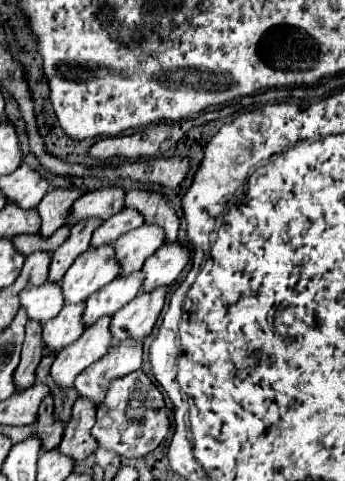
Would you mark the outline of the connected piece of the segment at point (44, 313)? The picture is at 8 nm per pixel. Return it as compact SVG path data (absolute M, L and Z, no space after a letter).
M57 283L45 285L27 285L19 293L21 307L25 307L27 317L39 323L47 323L51 317L57 317L63 309L63 295L59 293Z

